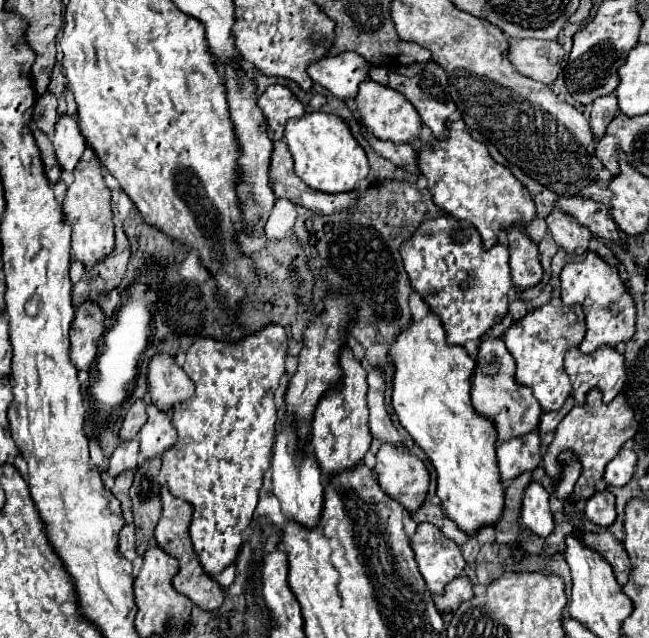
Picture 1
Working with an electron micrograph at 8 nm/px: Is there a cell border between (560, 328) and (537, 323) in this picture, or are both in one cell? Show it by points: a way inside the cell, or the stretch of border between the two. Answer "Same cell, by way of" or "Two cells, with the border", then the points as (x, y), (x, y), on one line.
Same cell, by way of (544, 336)

